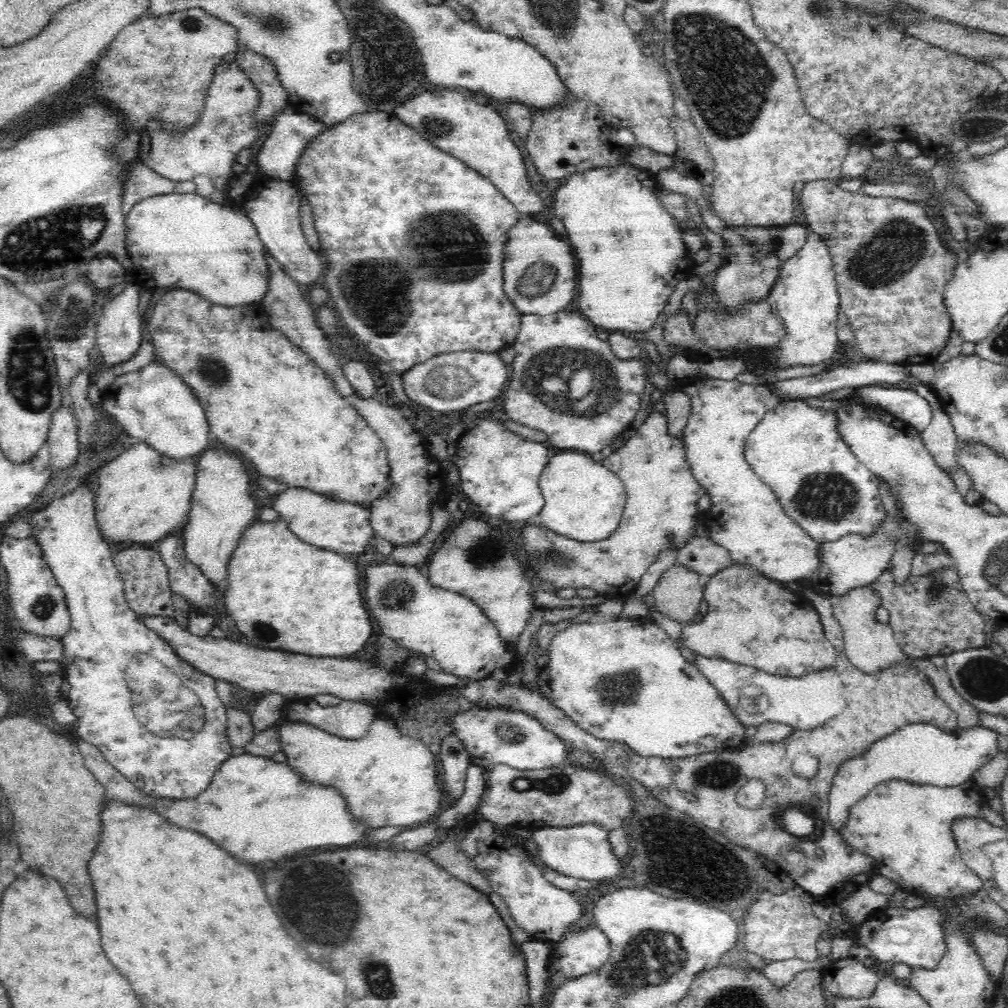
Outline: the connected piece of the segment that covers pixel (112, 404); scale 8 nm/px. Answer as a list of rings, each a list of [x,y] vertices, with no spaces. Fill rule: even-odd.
[[[152,362],[140,370],[117,376],[103,392],[100,408],[110,413],[128,436],[148,443],[161,456],[185,459],[202,453],[210,444],[210,427],[196,394],[164,364]]]

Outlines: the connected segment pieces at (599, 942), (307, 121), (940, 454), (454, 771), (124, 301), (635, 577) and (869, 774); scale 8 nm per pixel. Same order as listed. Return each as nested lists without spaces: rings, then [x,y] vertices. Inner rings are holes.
[[[596,925],[566,932],[564,940],[552,944],[550,969],[562,972],[568,979],[600,970],[610,958],[610,939]]]
[[[288,104],[283,111],[276,114],[271,127],[270,135],[256,155],[258,166],[260,166],[260,170],[264,176],[268,176],[271,179],[293,182],[296,175],[296,164],[298,164],[302,152],[304,152],[304,150],[310,146],[310,142],[312,142],[316,136],[320,136],[328,126],[324,125],[320,119],[297,111]]]
[[[921,383],[916,388],[916,392],[928,401],[933,414],[931,423],[921,432],[922,442],[940,468],[951,477],[951,472],[959,466],[959,462],[956,461],[956,451],[960,442],[957,440],[950,415],[930,386]]]
[[[453,733],[442,740],[440,754],[444,767],[442,782],[445,800],[456,804],[464,794],[467,771],[471,766],[470,753],[461,738]]]
[[[136,282],[128,284],[118,296],[114,296],[104,304],[102,314],[96,316],[97,331],[95,334],[98,348],[101,352],[100,360],[106,366],[120,364],[130,360],[140,348],[142,342],[142,317],[138,310],[138,298],[140,298],[141,284]]]
[[[652,411],[629,441],[604,460],[603,465],[618,475],[627,492],[627,503],[613,536],[607,540],[580,542],[556,536],[554,532],[548,532],[540,526],[520,528],[516,541],[522,544],[522,550],[518,550],[518,556],[531,576],[537,576],[543,582],[551,582],[555,592],[562,588],[592,588],[608,598],[624,600],[636,588],[648,567],[658,560],[658,556],[666,548],[670,548],[670,544],[681,549],[686,546],[686,542],[696,537],[694,524],[701,518],[696,504],[706,494],[706,490],[702,489],[702,485],[692,475],[692,467],[686,459],[684,441],[668,433],[667,422],[667,413]]]
[[[906,724],[900,731],[876,742],[866,755],[848,760],[839,769],[829,795],[828,817],[832,828],[842,828],[850,808],[880,783],[904,779],[920,785],[955,787],[972,779],[973,774],[998,752],[998,734],[980,725],[967,729],[957,727],[956,731],[948,733],[934,724]]]

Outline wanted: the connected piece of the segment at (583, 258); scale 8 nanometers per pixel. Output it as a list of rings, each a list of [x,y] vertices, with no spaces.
[[[618,164],[612,167],[609,167],[608,165],[594,167],[585,170],[584,172],[570,175],[564,180],[564,184],[555,192],[556,199],[554,201],[554,216],[557,216],[563,222],[567,232],[567,238],[570,239],[570,242],[572,243],[571,250],[574,248],[574,254],[576,254],[578,264],[580,264],[580,276],[578,276],[578,282],[580,282],[578,310],[580,310],[580,313],[585,318],[588,318],[588,321],[591,324],[594,324],[596,327],[606,329],[607,332],[649,332],[654,327],[654,324],[660,316],[660,312],[662,312],[664,306],[668,304],[668,299],[674,292],[676,286],[680,284],[681,280],[686,280],[693,275],[693,270],[696,265],[692,260],[692,255],[686,248],[686,243],[684,243],[684,240],[682,239],[682,229],[676,225],[677,220],[674,216],[668,213],[666,208],[662,207],[660,199],[656,196],[656,192],[658,192],[660,188],[661,186],[657,181],[656,174],[651,173],[648,170],[634,167],[634,165],[628,166],[628,164]]]

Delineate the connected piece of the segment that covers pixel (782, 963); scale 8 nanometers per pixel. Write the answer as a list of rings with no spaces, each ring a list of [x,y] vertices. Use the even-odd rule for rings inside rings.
[[[831,954],[827,957],[820,955],[818,960],[814,960],[814,962],[805,962],[801,958],[771,961],[763,968],[762,972],[774,986],[784,988],[796,978],[798,972],[802,972],[806,968],[821,969],[825,963],[830,962],[830,958]]]

